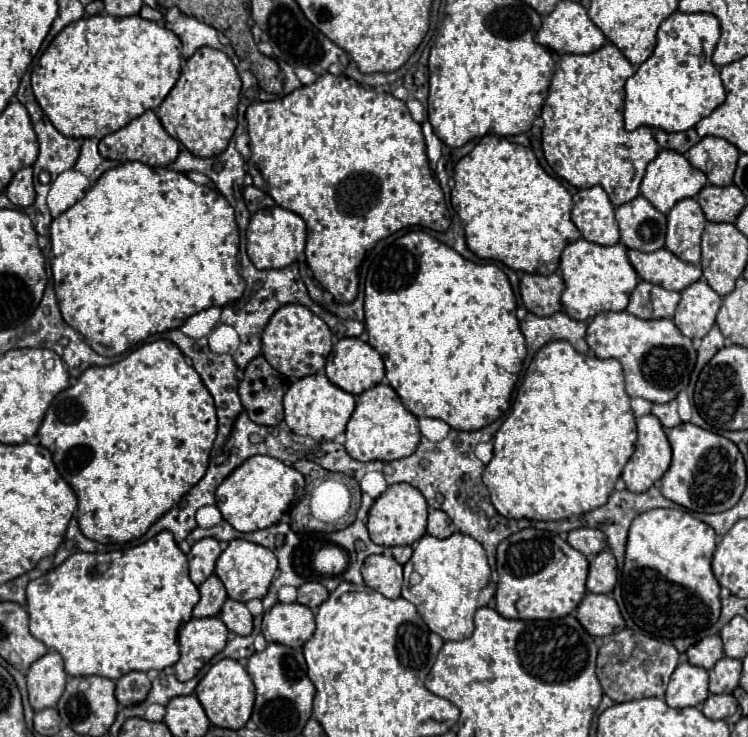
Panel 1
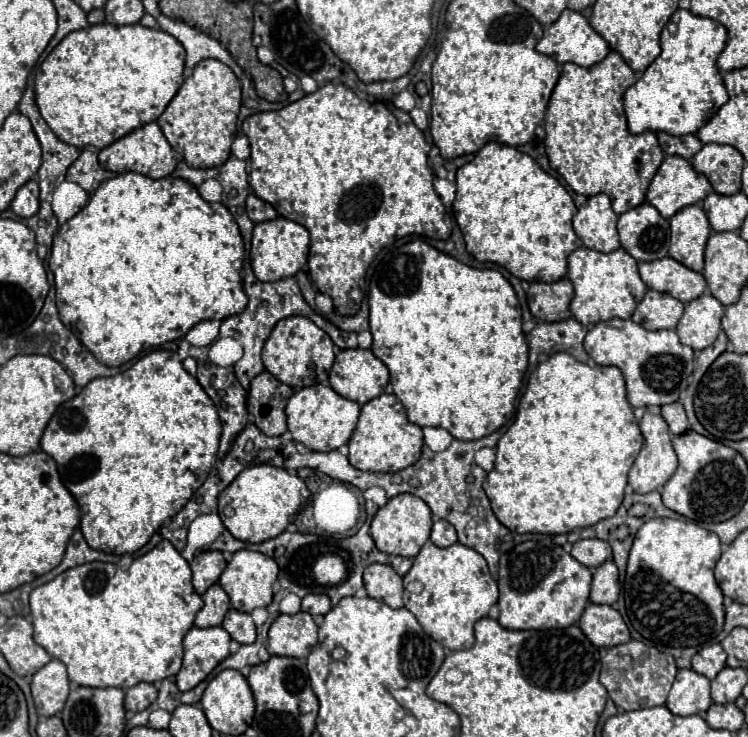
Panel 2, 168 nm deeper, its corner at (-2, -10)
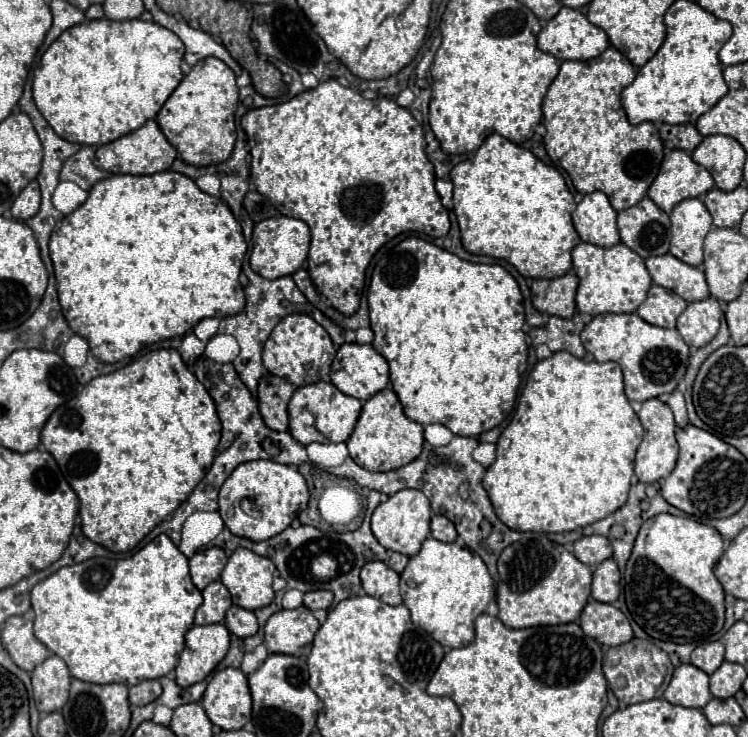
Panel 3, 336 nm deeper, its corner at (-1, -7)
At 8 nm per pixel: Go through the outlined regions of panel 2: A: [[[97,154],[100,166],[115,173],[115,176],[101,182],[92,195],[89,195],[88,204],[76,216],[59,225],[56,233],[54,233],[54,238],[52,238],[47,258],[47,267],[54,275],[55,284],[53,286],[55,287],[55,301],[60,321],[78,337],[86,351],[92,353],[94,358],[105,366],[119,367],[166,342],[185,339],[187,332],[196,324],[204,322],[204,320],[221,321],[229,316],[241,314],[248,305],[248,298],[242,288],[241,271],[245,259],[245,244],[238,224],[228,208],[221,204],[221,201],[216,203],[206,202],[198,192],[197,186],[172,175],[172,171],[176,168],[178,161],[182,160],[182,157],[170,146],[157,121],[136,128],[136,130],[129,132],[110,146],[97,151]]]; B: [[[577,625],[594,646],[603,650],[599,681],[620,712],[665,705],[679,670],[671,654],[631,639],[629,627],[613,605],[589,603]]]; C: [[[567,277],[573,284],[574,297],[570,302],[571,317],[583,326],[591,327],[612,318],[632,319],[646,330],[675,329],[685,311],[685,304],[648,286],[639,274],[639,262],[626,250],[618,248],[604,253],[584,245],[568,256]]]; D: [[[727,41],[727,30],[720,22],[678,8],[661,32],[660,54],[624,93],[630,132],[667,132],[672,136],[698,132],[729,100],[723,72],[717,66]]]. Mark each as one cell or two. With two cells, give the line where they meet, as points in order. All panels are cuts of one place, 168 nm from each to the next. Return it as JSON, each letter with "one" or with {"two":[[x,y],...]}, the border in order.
{"A":{"two":[[115,175],[123,171],[135,171],[155,179],[171,175]]},"B":{"two":[[630,638],[624,643],[619,643],[603,650]]},"C":{"two":[[647,288],[637,303],[631,318]]},"D":"one"}

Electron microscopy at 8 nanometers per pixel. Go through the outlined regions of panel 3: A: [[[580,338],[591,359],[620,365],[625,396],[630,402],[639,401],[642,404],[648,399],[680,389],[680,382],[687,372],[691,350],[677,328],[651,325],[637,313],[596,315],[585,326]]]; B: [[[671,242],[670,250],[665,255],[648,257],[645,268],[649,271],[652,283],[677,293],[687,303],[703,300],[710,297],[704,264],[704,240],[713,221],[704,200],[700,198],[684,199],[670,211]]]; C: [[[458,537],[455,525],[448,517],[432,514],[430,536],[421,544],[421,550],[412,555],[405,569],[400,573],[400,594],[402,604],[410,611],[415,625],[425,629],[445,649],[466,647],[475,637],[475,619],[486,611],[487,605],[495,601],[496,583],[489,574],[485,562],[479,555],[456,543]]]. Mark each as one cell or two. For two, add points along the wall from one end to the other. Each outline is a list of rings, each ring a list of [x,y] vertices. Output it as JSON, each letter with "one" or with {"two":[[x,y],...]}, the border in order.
{"A":"one","B":{"two":[[668,252],[688,264],[702,267]]},"C":{"two":[[430,536],[444,542],[455,542]]}}

